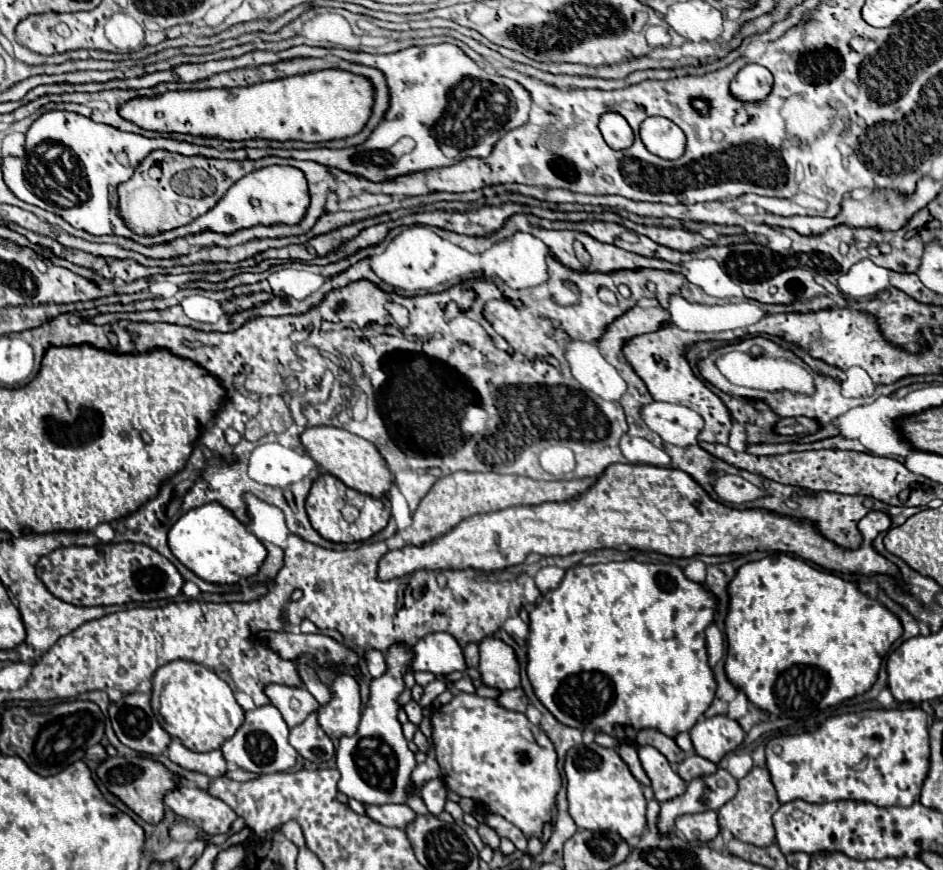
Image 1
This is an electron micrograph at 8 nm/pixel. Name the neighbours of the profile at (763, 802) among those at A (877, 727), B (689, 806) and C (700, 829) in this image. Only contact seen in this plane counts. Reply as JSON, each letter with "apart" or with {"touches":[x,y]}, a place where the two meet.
{"A":{"touches":[773,785]},"B":{"touches":[730,798]},"C":{"touches":[719,823]}}

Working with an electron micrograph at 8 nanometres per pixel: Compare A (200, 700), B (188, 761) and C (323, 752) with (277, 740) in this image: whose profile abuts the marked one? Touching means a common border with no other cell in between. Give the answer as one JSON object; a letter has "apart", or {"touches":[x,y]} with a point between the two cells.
{"A":{"touches":[235,731]},"B":{"touches":[223,757]},"C":{"touches":[291,744]}}

